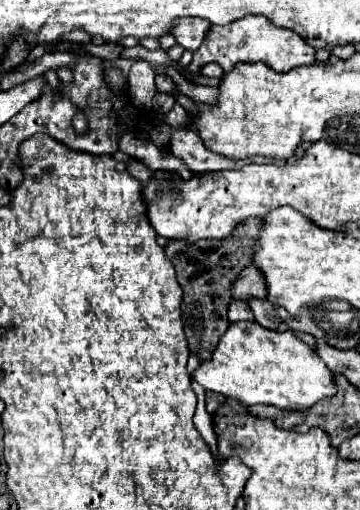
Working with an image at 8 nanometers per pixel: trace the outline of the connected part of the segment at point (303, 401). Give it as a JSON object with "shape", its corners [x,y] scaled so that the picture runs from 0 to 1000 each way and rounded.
{"shape":[[[653,631],[608,663],[581,710],[558,710],[536,745],[569,765],[669,784],[686,796],[758,792],[786,804],[853,804],[875,788],[925,776],[925,729],[819,655],[742,647],[719,631]]]}

